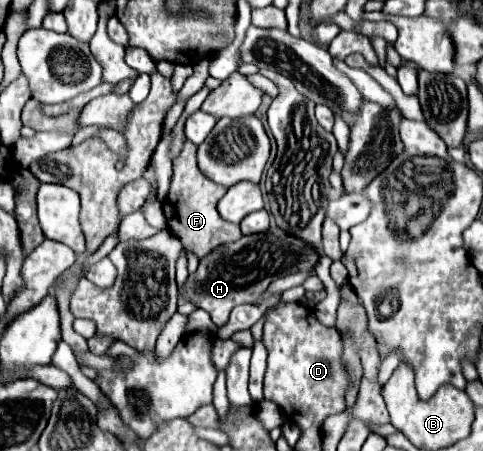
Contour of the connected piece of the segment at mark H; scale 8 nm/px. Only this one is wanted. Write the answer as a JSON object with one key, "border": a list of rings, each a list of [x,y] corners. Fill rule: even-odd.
{"border":[[[272,224],[270,230],[262,234],[248,234],[232,244],[224,244],[212,250],[212,254],[200,262],[198,272],[188,278],[184,296],[198,308],[206,310],[216,326],[222,326],[234,306],[252,304],[276,278],[294,272],[312,272],[320,260],[320,254],[322,248],[310,246],[302,238],[290,236],[280,230],[280,226]]]}

